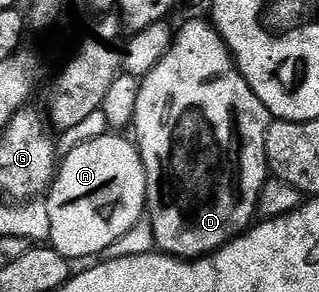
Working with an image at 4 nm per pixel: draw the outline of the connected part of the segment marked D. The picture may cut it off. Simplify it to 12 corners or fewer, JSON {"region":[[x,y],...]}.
{"region":[[211,22],[140,79],[153,244],[257,218],[274,117]]}

